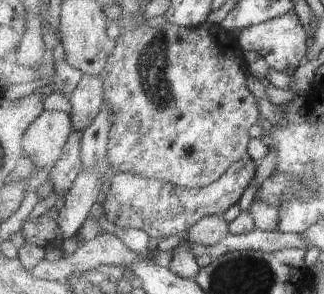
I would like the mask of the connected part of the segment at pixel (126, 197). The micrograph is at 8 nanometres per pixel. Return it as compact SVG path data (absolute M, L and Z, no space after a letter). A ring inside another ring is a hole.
M248 156L239 160L221 179L204 188L182 188L178 185L146 178L137 174L112 172L111 188L102 203L106 219L122 228L137 228L151 237L161 240L165 236L187 233L205 216L222 215L242 199L251 181L256 178L258 168Z

